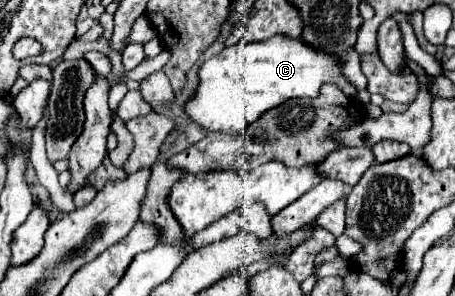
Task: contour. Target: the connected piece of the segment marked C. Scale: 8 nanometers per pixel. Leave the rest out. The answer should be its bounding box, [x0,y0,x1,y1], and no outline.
[186,37,358,133]

